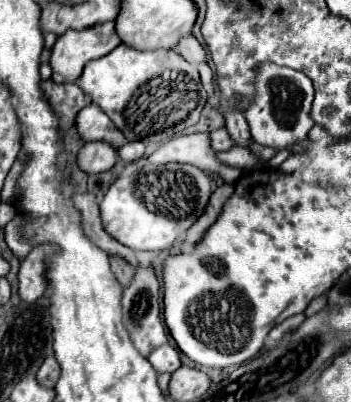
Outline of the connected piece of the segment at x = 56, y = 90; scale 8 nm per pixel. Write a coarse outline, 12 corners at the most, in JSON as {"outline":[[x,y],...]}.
{"outline":[[43,81],[41,89],[61,129],[71,127],[85,107],[77,83]]}

